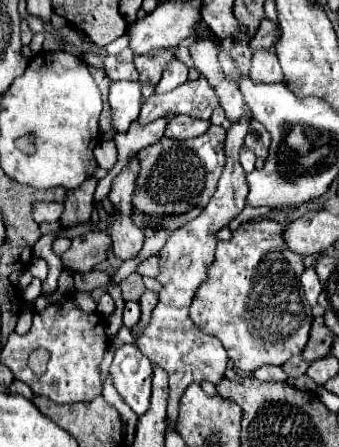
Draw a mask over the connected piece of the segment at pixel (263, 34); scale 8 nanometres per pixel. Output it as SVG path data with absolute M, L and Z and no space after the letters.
M265 18L265 20L261 20L257 32L251 36L249 48L253 48L253 50L269 50L273 46L273 42L275 42L275 36L277 36L275 24Z

